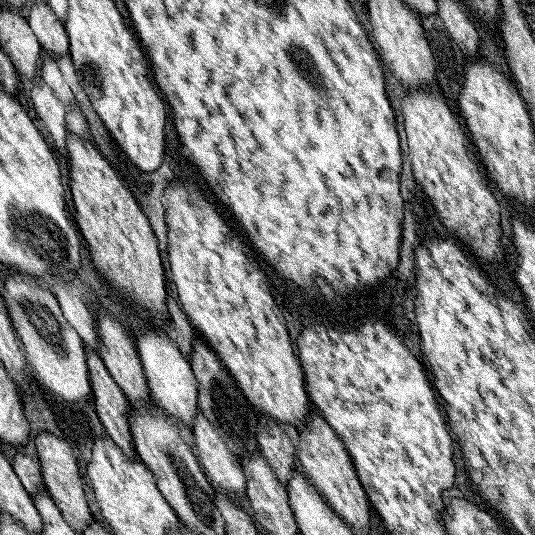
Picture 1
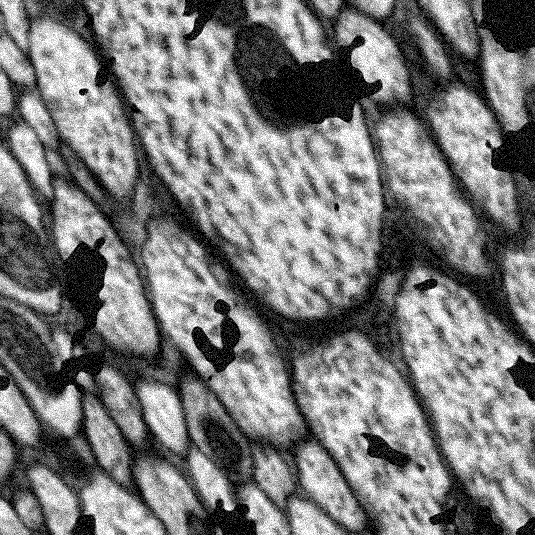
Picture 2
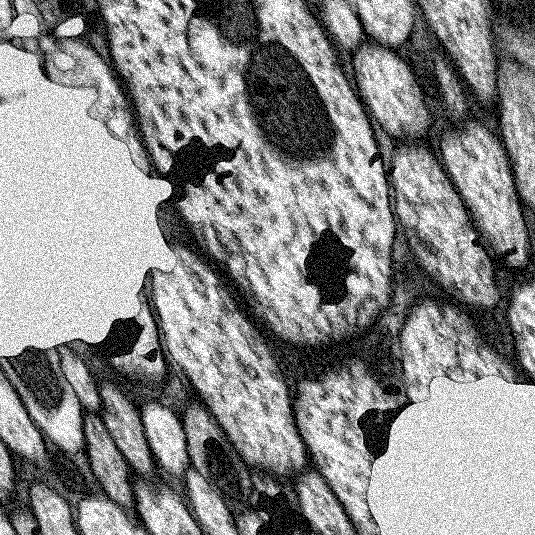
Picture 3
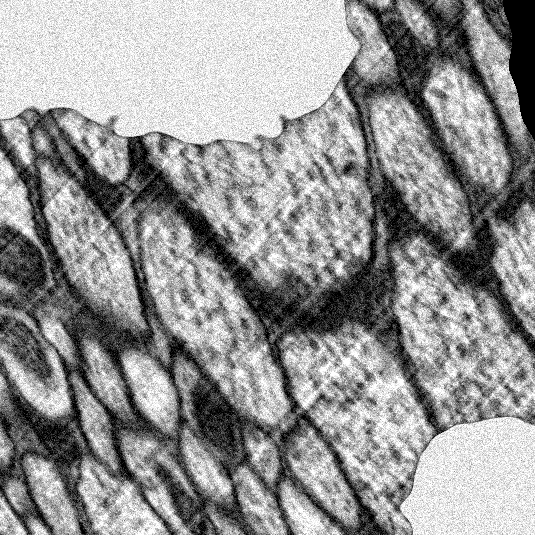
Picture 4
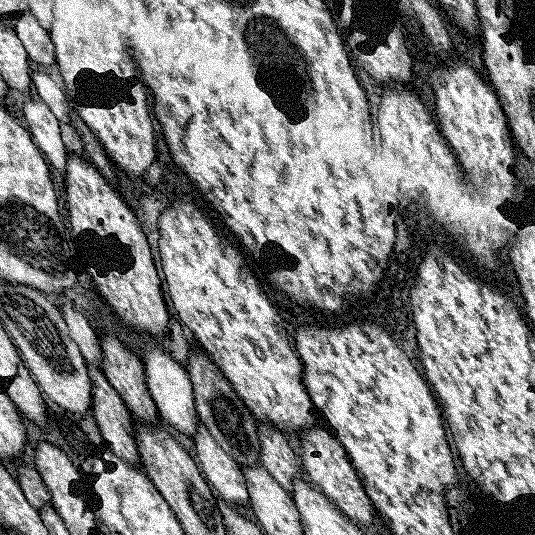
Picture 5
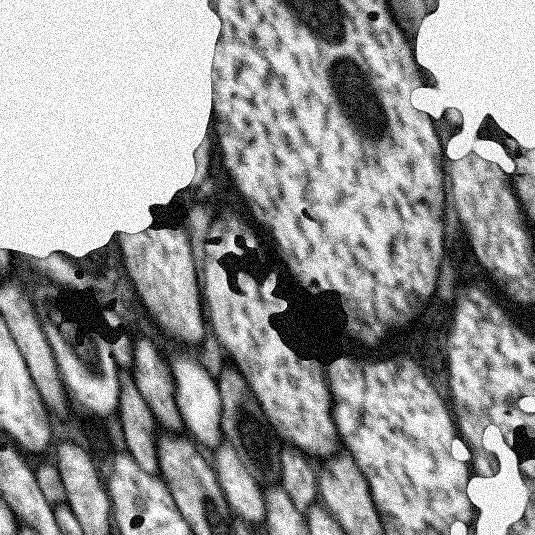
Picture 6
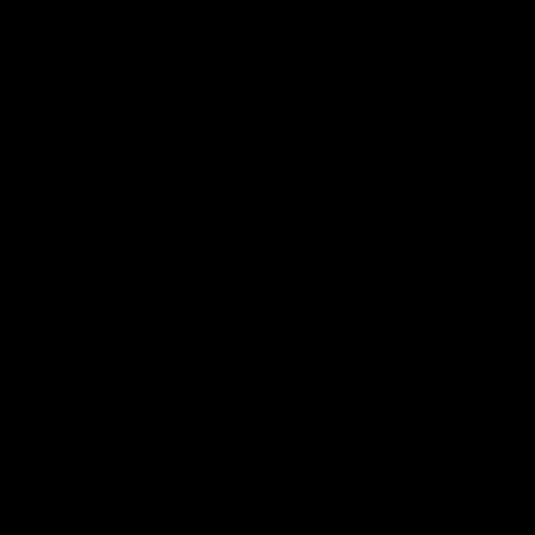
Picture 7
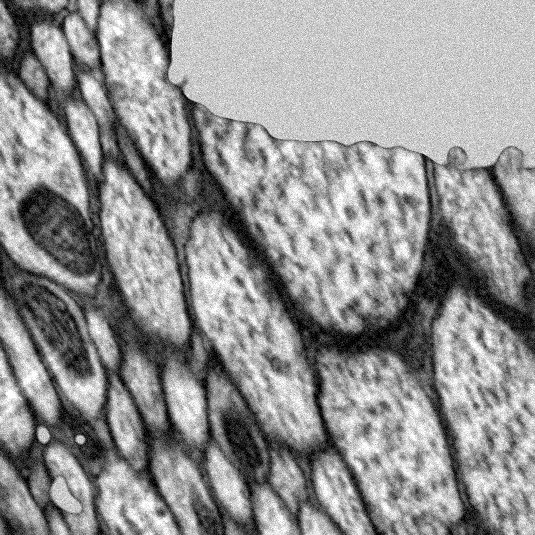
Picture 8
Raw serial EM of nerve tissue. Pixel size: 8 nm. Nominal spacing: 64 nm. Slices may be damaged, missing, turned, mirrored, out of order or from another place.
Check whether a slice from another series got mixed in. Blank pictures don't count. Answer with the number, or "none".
none

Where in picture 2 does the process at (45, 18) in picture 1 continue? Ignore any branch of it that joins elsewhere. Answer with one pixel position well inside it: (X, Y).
(17, 65)

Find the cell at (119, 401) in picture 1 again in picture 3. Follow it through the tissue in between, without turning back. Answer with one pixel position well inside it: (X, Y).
(107, 464)

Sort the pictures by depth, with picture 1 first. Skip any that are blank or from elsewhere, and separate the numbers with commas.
1, 4, 6, 5, 8, 2, 3

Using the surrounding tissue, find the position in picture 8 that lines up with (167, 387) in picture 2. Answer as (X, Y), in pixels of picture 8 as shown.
(194, 385)

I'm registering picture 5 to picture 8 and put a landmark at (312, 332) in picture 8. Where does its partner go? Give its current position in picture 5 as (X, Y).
(292, 314)

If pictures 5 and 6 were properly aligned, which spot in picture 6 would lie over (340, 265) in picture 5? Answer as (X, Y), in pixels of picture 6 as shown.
(381, 301)

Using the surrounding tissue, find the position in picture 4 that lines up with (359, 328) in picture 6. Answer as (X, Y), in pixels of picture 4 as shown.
(303, 302)

